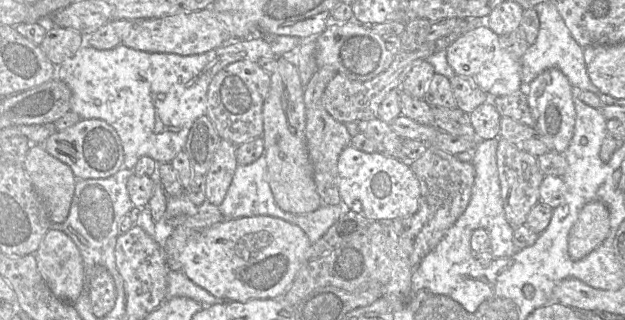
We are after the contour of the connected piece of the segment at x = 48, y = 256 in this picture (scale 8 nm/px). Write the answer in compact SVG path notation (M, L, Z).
M50 228L35 252L37 269L61 301L74 304L84 282L84 264L76 244L64 232Z

